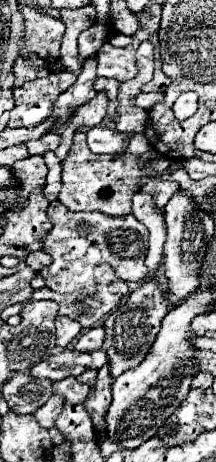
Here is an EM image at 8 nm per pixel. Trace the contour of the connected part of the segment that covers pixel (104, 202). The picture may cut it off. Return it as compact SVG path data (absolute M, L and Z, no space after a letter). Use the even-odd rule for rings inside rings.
M75 132L73 148L69 156L63 160L63 190L59 194L59 202L63 202L69 210L97 210L111 216L123 216L131 212L131 198L141 186L151 178L145 174L145 164L153 162L153 172L159 174L171 166L171 160L159 156L155 150L145 154L123 154L123 156L107 156L107 154L93 154L87 148L85 134Z

